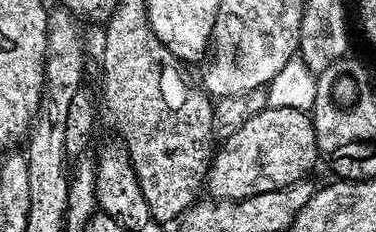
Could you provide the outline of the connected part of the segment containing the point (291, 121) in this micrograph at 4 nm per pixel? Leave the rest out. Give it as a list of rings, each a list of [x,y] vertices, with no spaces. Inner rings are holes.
[[[268,106],[226,136],[223,148],[214,151],[206,174],[206,193],[215,200],[247,199],[285,188],[304,179],[319,160],[312,117],[293,107]]]

